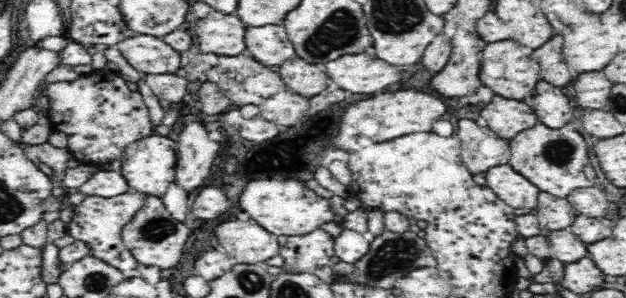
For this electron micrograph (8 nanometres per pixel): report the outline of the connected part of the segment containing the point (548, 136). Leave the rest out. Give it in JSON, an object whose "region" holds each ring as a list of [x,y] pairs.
{"region":[[[539,122],[508,141],[511,148],[508,164],[543,193],[566,199],[573,190],[596,184],[596,174],[590,174],[592,168],[584,137],[570,123],[563,128],[552,129]]]}

